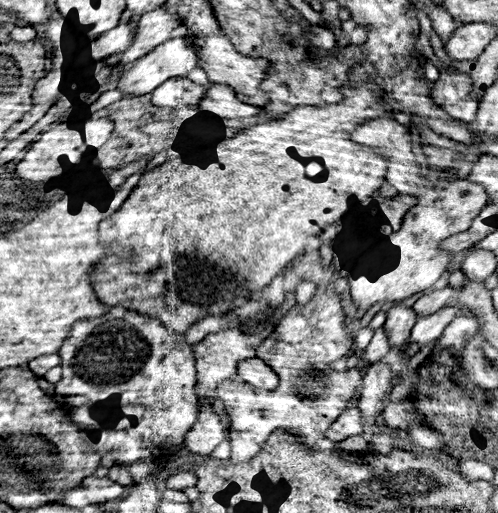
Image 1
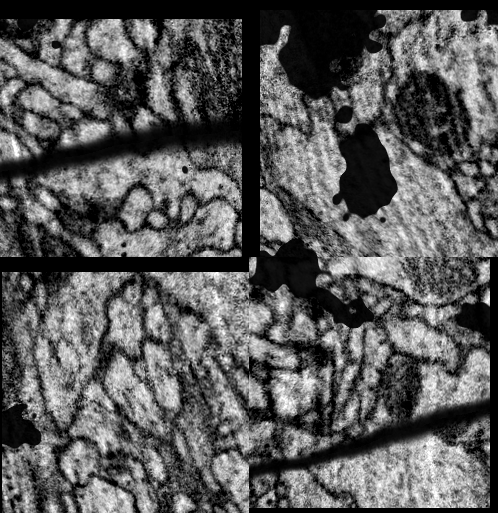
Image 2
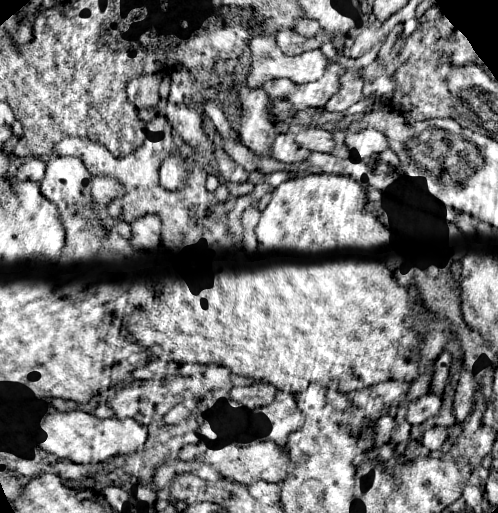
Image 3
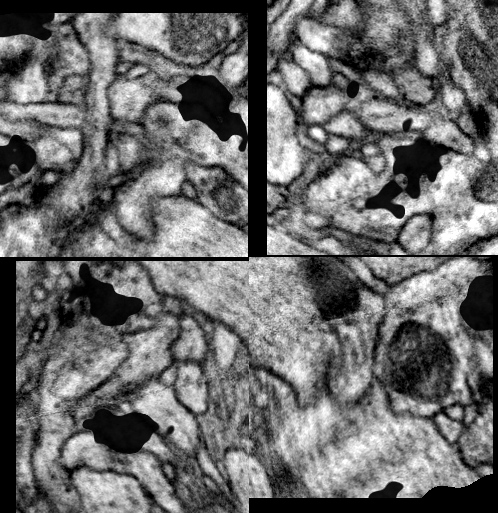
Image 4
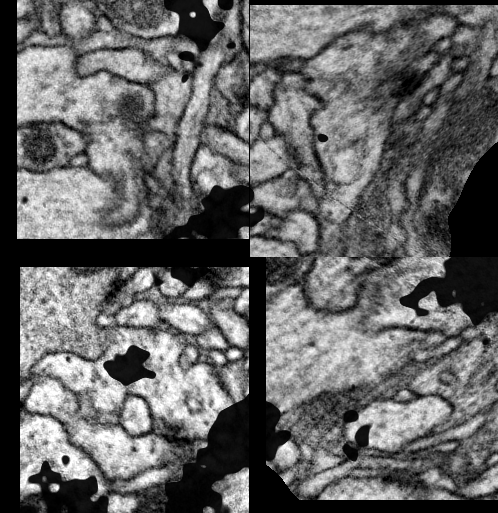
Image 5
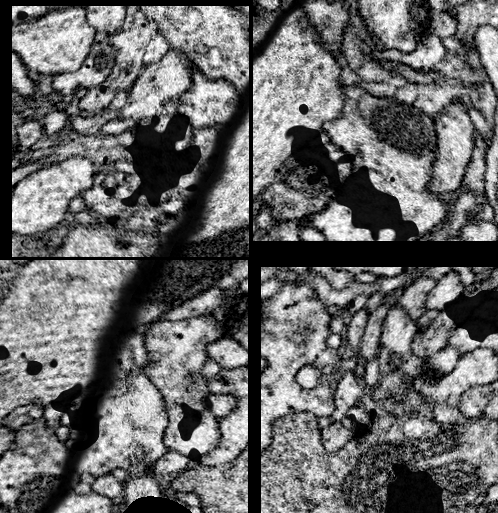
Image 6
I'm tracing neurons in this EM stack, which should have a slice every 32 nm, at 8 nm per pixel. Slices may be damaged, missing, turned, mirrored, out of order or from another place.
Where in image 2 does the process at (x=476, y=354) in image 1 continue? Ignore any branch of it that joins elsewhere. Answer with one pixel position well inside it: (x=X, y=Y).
(x=108, y=74)

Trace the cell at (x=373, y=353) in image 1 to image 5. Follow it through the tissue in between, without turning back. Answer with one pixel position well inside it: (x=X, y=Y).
(x=212, y=340)

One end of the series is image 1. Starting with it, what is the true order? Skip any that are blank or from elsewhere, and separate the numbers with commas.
1, 4, 5, 2, 6, 3

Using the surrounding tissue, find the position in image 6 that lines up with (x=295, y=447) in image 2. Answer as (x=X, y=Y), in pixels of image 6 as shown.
(x=331, y=13)

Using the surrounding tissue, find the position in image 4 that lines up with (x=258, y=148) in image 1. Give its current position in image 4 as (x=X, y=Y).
(x=226, y=299)

